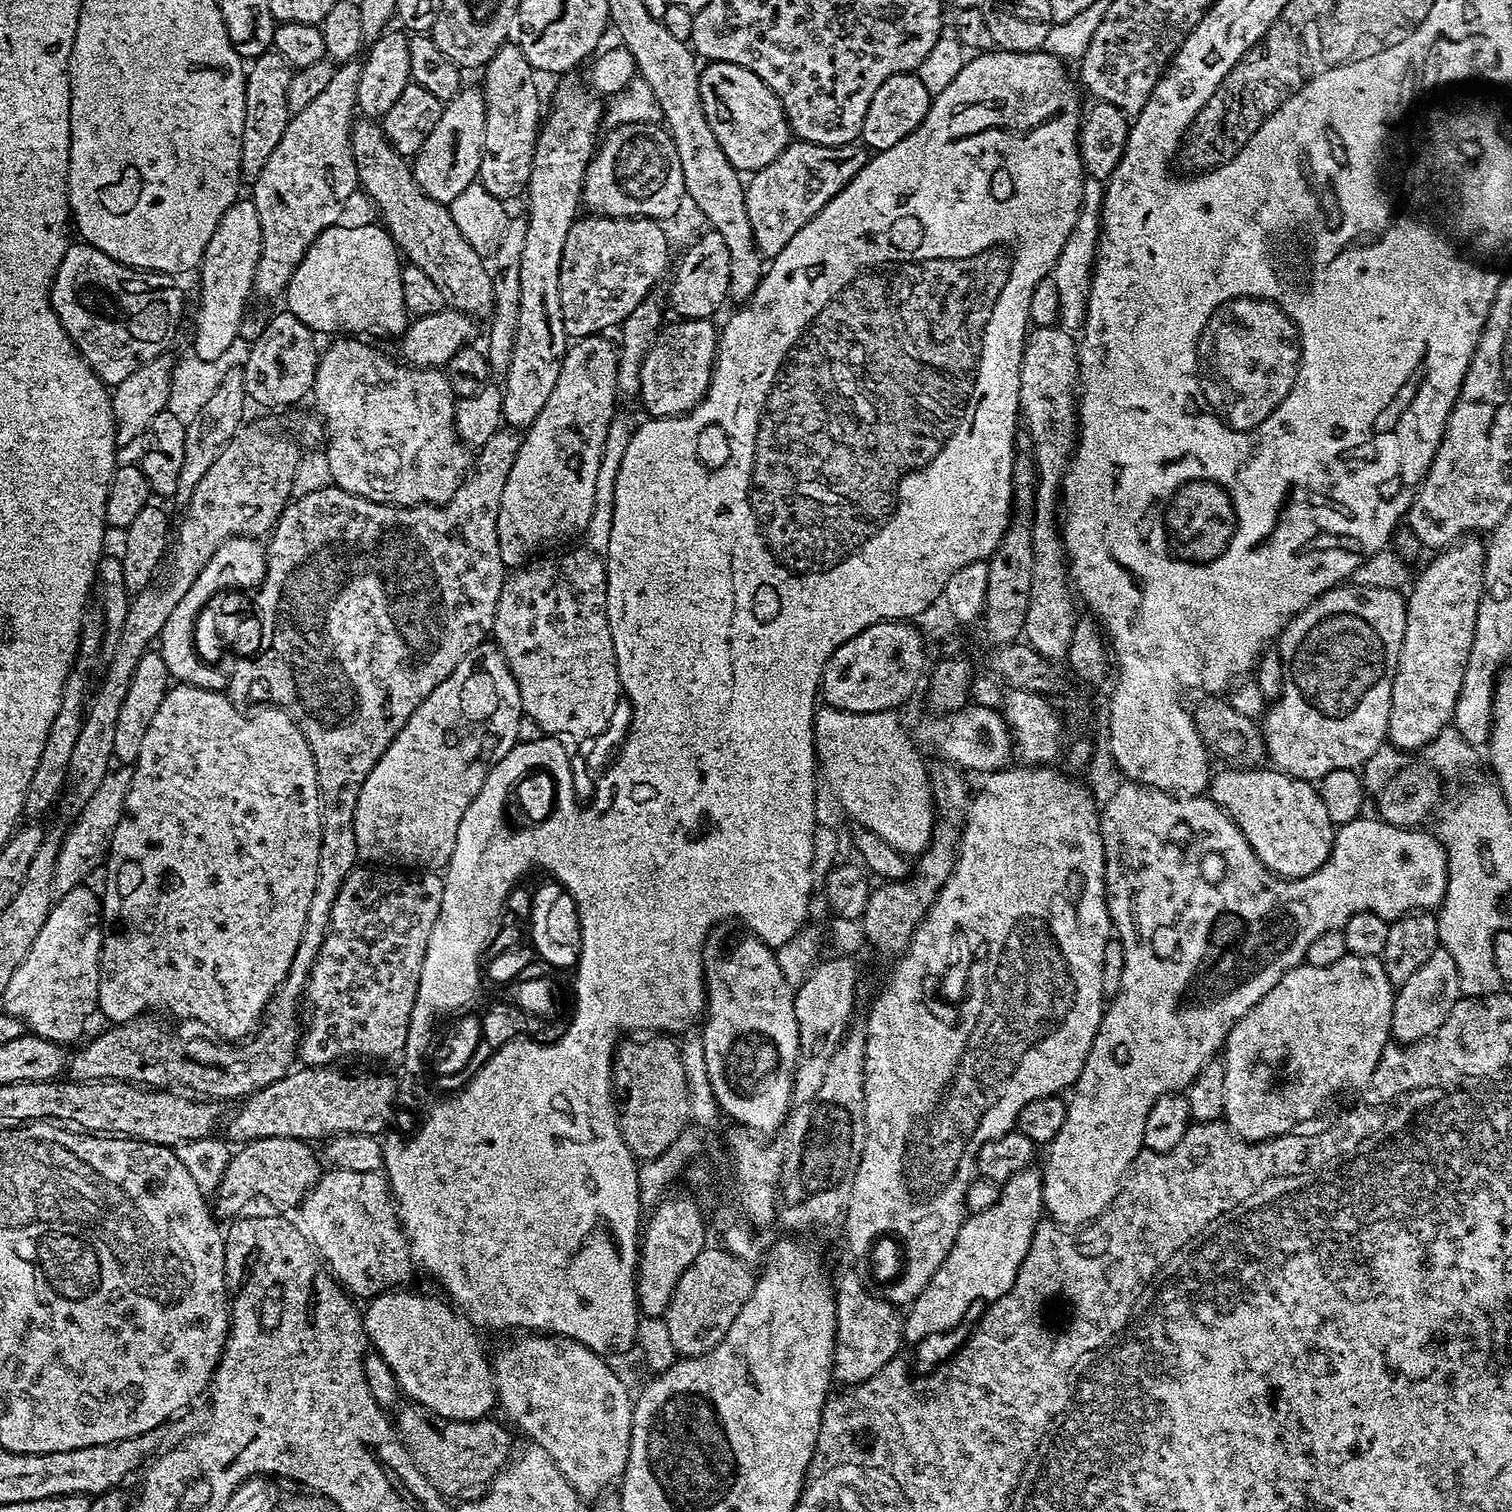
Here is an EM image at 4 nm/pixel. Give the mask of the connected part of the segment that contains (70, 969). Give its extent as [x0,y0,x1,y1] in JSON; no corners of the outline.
[2,886,103,1046]

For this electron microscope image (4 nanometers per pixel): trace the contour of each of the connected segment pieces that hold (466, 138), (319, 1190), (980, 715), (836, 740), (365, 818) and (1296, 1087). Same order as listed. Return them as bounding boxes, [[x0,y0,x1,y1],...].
[[411,87,486,205],[298,1167,414,1298],[920,703,1014,774],[816,706,938,857],[354,642,524,870],[1222,954,1394,1142]]

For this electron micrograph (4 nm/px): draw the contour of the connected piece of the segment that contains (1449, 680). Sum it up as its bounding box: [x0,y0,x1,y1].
[1386,534,1485,754]

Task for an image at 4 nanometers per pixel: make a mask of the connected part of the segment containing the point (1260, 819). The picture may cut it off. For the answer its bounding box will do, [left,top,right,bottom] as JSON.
[1210,766,1334,876]

